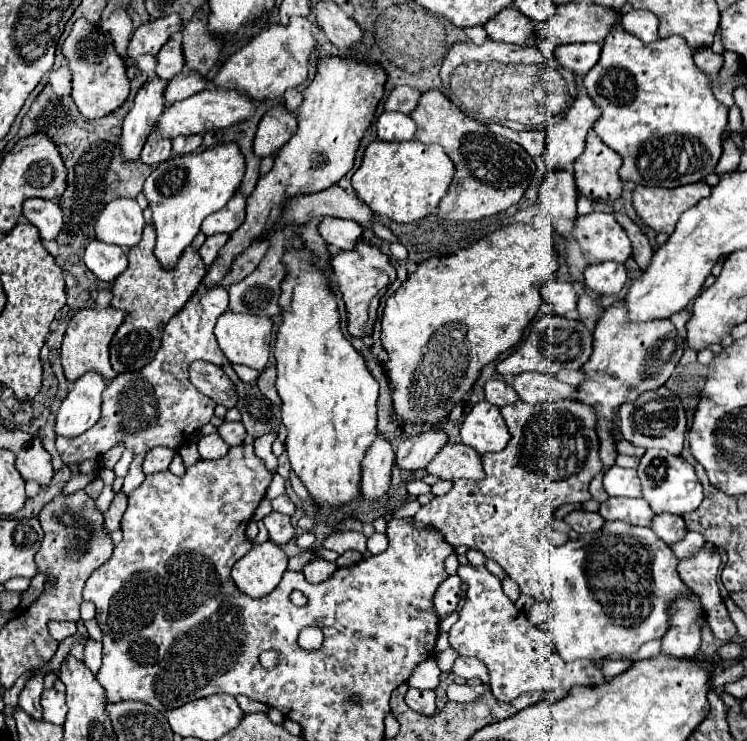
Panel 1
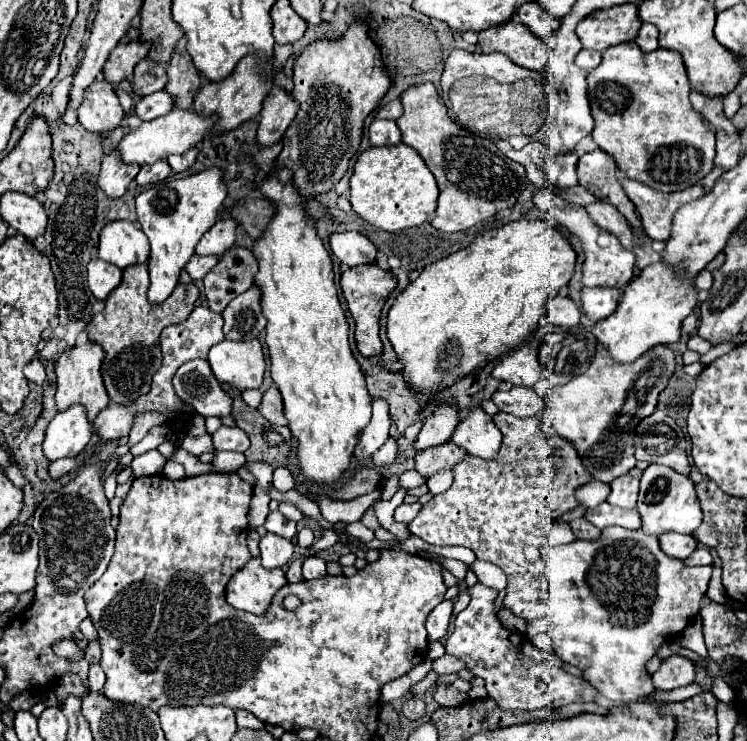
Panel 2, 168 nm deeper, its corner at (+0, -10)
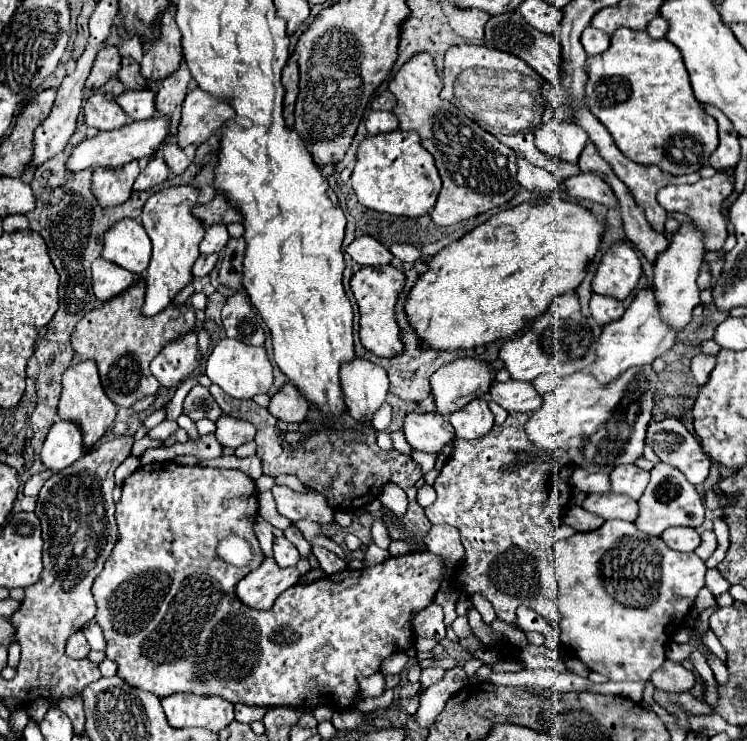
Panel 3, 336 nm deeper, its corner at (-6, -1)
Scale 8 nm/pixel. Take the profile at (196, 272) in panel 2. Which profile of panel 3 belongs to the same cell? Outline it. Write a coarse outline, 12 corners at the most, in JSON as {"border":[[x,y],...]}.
{"border":[[200,255],[192,267],[196,277],[208,275],[218,255]]}

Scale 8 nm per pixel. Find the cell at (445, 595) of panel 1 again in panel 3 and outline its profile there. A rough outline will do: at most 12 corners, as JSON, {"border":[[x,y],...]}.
{"border":[[436,603],[412,615],[416,637],[442,641],[446,635],[442,607]]}

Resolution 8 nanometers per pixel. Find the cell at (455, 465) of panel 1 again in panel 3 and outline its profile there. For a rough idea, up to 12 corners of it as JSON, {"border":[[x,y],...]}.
{"border":[[440,413],[402,417],[406,441],[440,453],[452,425]]}

